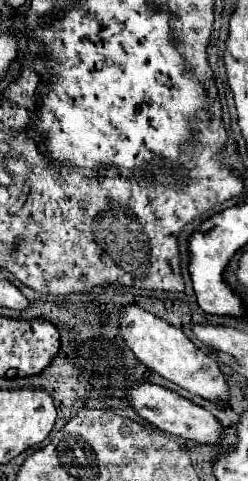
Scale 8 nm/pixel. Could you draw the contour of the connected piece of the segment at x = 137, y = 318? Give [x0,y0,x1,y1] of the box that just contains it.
[121,306,229,404]

